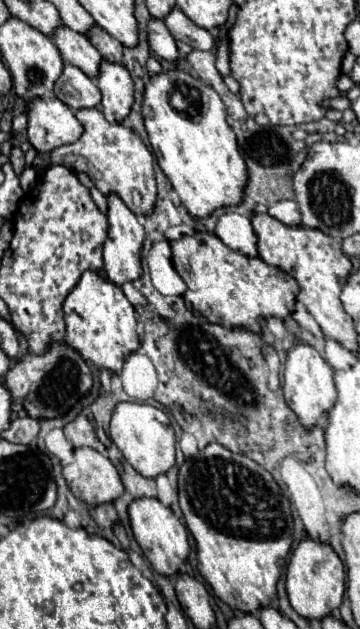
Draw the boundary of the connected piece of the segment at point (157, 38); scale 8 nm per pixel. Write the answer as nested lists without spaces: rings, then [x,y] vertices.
[[[160,18],[148,20],[148,44],[164,60],[176,60],[178,56],[176,42]]]

